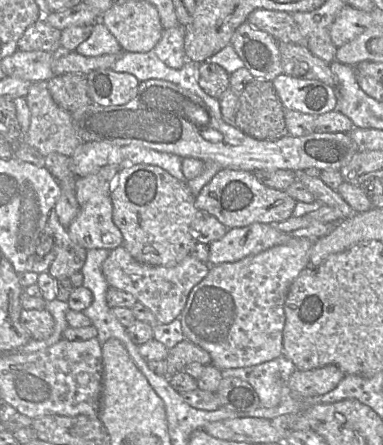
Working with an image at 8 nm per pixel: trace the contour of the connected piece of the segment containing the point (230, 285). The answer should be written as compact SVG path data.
M293 238L285 245L274 246L268 250L260 252L255 255L248 256L242 260L222 263L215 266L210 266L208 275L198 283L190 292L187 303L180 315L180 320L182 324L183 334L185 339L190 340L194 344L200 346L202 349L206 350L211 356L211 364L220 370L251 367L255 365L262 364L267 361L274 360L280 356L283 356L283 330L285 326L285 301L289 292L289 289L298 277L298 275L310 264L310 254L314 244L317 239L309 238Z

